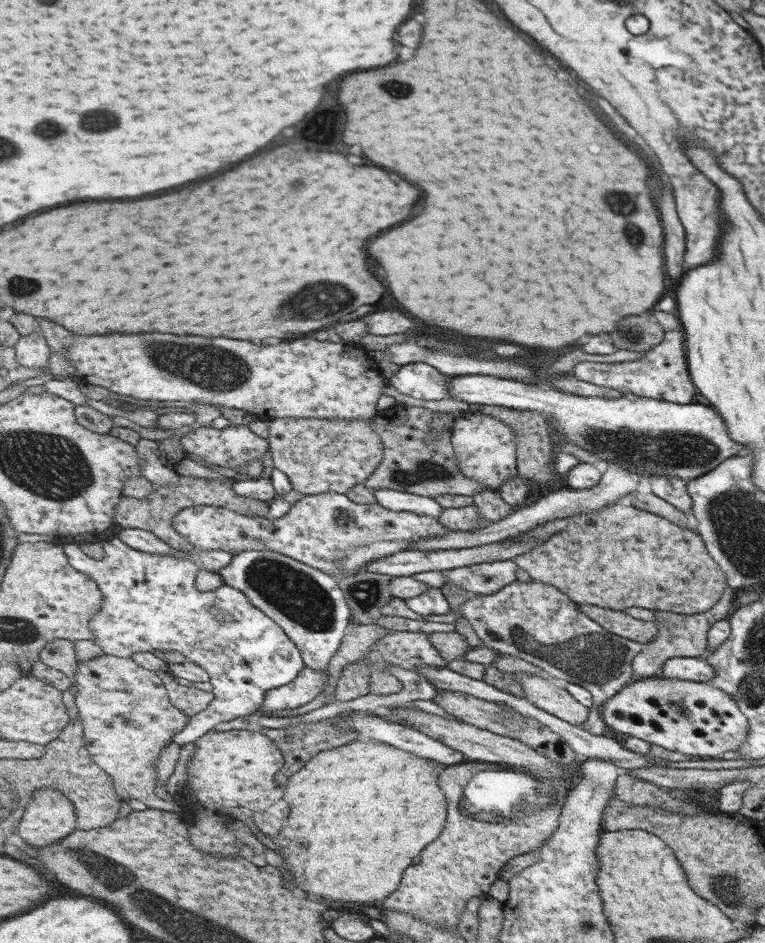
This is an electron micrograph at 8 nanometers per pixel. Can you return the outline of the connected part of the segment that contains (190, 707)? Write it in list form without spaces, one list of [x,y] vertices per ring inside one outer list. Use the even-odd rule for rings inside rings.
[[[157,670],[157,674],[163,679],[163,684],[167,687],[170,702],[183,710],[189,717],[207,710],[216,698],[213,692],[205,692],[199,688],[177,684],[175,677],[165,670]]]

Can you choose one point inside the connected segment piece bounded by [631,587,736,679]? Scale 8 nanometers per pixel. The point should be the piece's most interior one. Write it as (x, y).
(677, 635)

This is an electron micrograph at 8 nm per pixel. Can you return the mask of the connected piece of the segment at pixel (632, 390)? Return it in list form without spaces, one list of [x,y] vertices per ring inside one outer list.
[[[681,331],[664,332],[661,342],[648,351],[644,351],[644,355],[637,360],[612,364],[583,361],[572,368],[571,374],[581,382],[617,389],[623,394],[634,394],[636,397],[652,398],[675,404],[693,402],[691,398],[696,393],[696,388],[692,385],[687,370]]]

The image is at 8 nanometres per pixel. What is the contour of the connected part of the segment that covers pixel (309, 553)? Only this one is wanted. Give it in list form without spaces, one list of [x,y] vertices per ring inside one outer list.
[[[323,492],[305,495],[299,502],[292,504],[290,511],[281,518],[253,518],[237,511],[215,505],[197,505],[183,509],[175,515],[175,528],[196,550],[226,550],[234,556],[246,550],[272,550],[299,562],[307,563],[316,569],[324,570],[335,578],[342,578],[362,572],[369,562],[389,556],[399,551],[412,550],[417,539],[444,535],[448,528],[439,524],[437,519],[412,512],[395,512],[386,507],[373,504],[358,504],[339,492]]]

